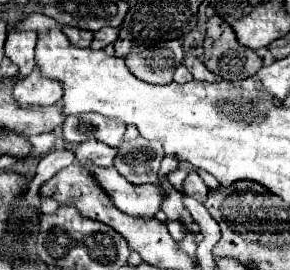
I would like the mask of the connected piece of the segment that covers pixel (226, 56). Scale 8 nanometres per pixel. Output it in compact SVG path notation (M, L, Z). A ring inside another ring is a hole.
M219 16L207 18L207 32L203 42L203 64L219 78L239 84L243 78L255 76L263 66L261 58L241 46L235 32Z

